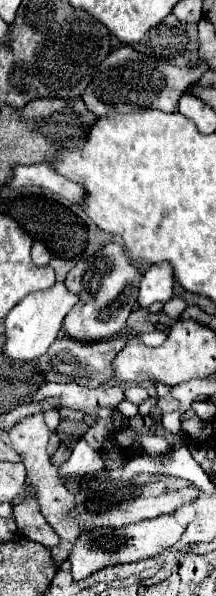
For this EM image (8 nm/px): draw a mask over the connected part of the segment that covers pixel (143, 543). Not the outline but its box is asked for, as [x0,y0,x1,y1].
[69,514,185,580]

